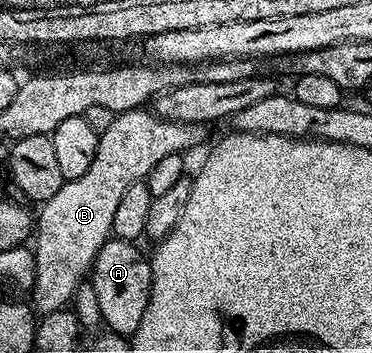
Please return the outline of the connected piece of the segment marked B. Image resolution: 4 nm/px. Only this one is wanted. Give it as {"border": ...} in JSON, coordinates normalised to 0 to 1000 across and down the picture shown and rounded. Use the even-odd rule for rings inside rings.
{"border":[[[392,303],[306,329],[290,371],[263,391],[247,473],[237,473],[215,507],[169,513],[161,541],[151,541],[140,564],[110,572],[105,592],[113,595],[97,603],[102,686],[86,694],[86,873],[94,890],[148,887],[196,856],[204,813],[234,793],[269,700],[298,669],[301,618],[333,541],[344,541],[355,518],[390,513],[441,439],[497,436],[500,422],[527,419],[551,394],[554,368],[551,351],[497,354],[492,343],[454,343]]]}

